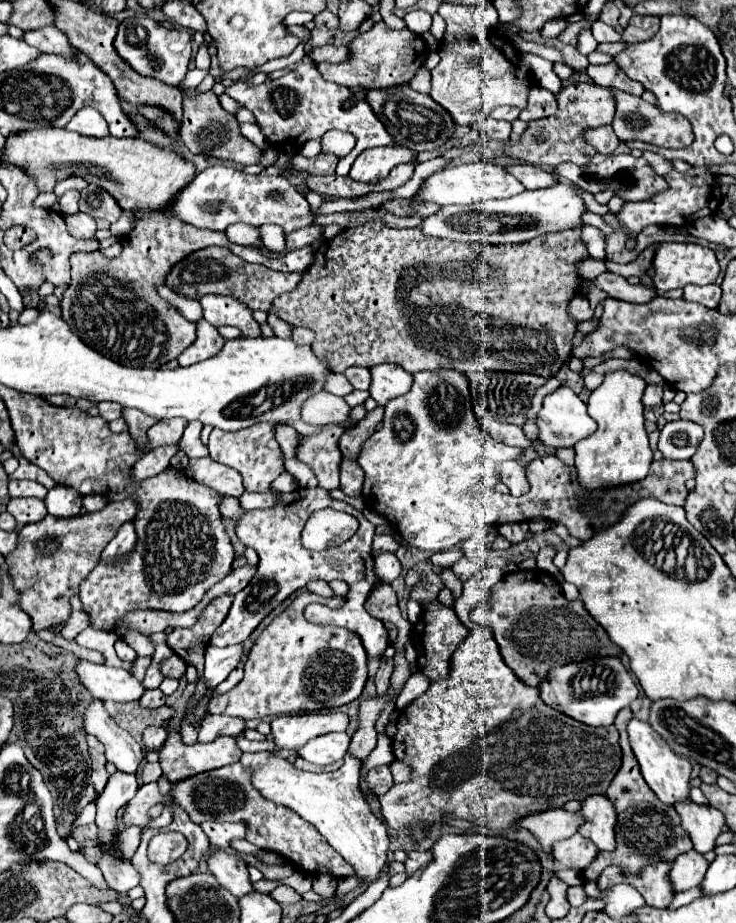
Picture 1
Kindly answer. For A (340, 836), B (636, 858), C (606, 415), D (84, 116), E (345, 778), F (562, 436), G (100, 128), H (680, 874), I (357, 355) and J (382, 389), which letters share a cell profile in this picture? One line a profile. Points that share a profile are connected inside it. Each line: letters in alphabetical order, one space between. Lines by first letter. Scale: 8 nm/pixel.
A E
B
C
D G
F
H
I
J

